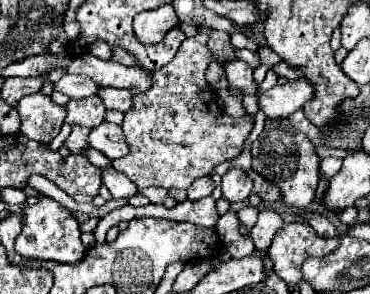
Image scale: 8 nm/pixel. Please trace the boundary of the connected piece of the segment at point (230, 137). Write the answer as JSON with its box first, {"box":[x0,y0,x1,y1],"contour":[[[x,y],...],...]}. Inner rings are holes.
{"box":[112,32,254,190],"contour":[[[206,32],[186,38],[166,68],[150,72],[154,80],[150,92],[134,96],[132,110],[124,114],[122,128],[130,154],[114,160],[112,166],[134,180],[138,188],[176,186],[186,190],[196,178],[210,176],[218,164],[242,154],[254,118],[232,118],[218,106],[216,94],[204,78],[210,56]]]}

